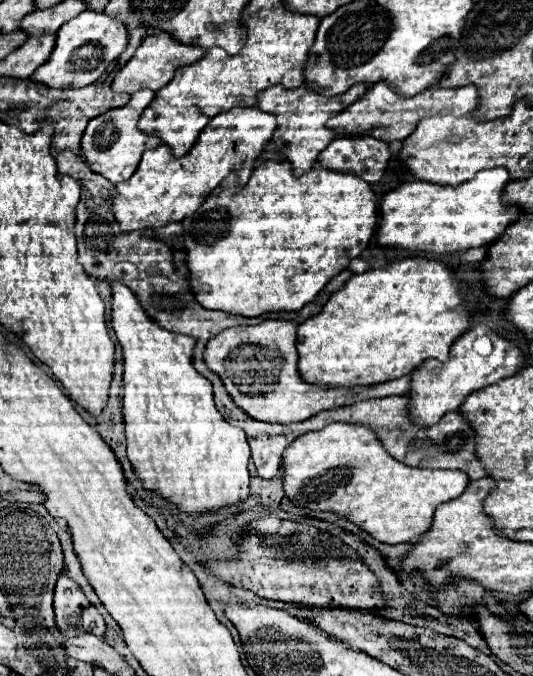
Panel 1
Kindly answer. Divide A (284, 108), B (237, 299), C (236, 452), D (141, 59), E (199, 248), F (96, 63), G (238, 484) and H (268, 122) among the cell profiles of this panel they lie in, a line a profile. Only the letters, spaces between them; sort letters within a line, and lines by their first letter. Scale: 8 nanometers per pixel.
A
B E
C G
D
F
H

